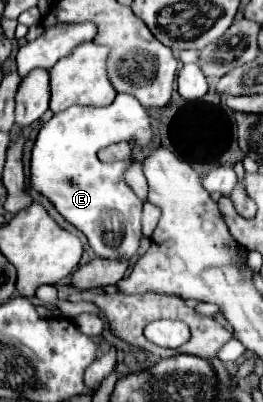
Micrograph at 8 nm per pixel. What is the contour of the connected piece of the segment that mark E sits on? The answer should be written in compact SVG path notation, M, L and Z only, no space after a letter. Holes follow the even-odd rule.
M118 94L114 102L106 108L86 108L86 106L70 106L68 110L62 110L48 120L36 138L36 144L32 148L32 160L30 160L30 186L40 192L44 198L48 198L58 214L70 222L76 230L80 230L86 238L90 248L96 252L100 258L110 258L110 260L130 260L134 258L138 246L140 246L140 218L142 218L142 202L140 198L132 192L132 188L124 180L124 172L132 166L132 162L142 160L148 156L150 148L156 144L156 132L152 130L150 116L142 104L130 94ZM109 138L124 138L126 142L134 144L140 148L140 154L132 154L126 160L118 162L100 162L96 152L106 146Z

